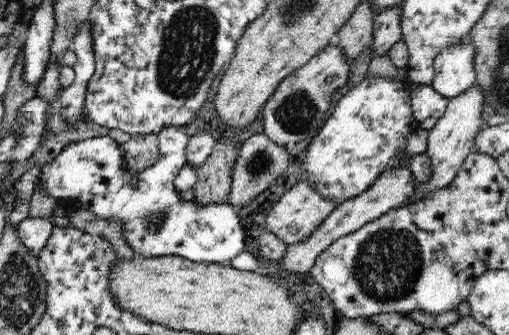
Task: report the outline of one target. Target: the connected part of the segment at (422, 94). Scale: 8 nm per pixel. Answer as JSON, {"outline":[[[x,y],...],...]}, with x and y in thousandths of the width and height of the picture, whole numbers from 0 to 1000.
{"outline":[[[804,248],[802,260],[817,376],[843,391],[872,343],[882,301],[857,278],[847,257]]]}

